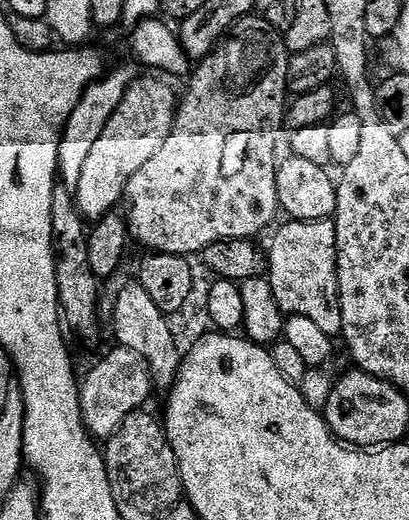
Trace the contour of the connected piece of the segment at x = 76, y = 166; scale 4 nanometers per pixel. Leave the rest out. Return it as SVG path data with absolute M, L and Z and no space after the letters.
M121 66L118 70L110 69L99 82L92 82L83 92L79 104L75 104L75 112L67 120L61 133L59 156L57 157L57 172L60 181L71 191L76 191L79 178L83 176L83 167L91 148L103 136L103 128L107 128L107 120L115 116L115 108L129 91L129 85L135 80L135 73L129 66Z

